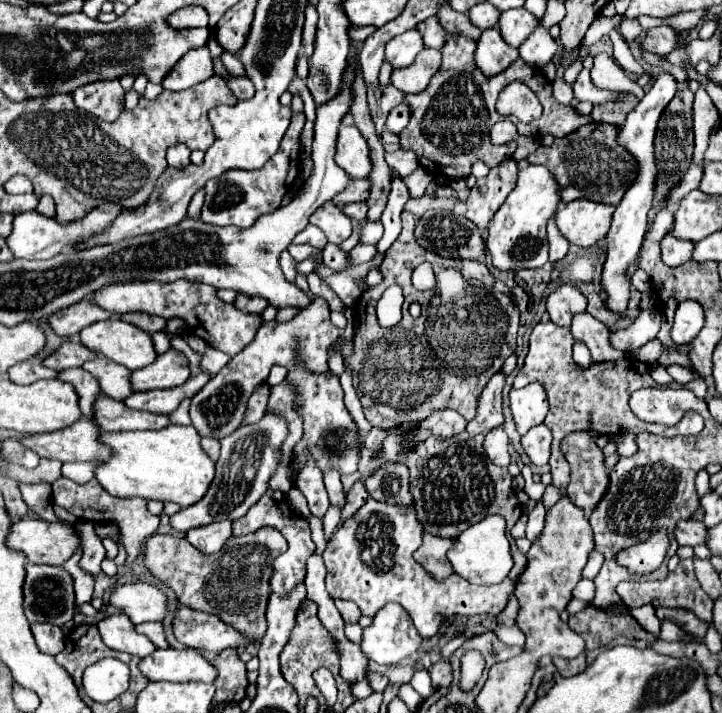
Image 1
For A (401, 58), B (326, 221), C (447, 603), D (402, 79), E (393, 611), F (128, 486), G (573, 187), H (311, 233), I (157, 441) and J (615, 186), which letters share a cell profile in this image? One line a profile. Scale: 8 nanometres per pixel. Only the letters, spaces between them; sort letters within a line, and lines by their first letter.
A
B
C
D
E
F I
G J
H

